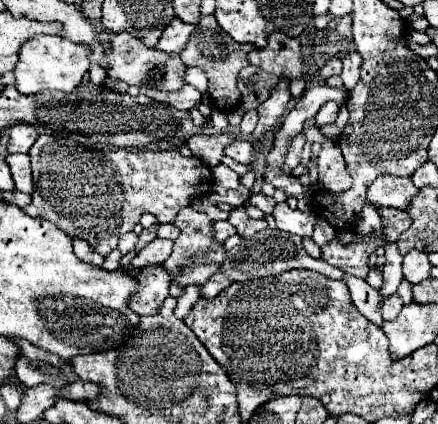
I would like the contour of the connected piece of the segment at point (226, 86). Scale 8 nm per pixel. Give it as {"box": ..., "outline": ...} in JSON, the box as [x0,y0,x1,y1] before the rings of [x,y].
{"box":[180,16,256,112],"outline":[[[204,16],[196,26],[194,32],[180,54],[182,62],[186,66],[198,66],[208,74],[208,94],[212,100],[212,106],[216,106],[222,112],[232,112],[240,104],[240,92],[236,88],[236,78],[240,70],[248,64],[248,52],[252,52],[256,46],[252,44],[238,44],[234,42],[224,30],[220,30],[214,16]]]}

